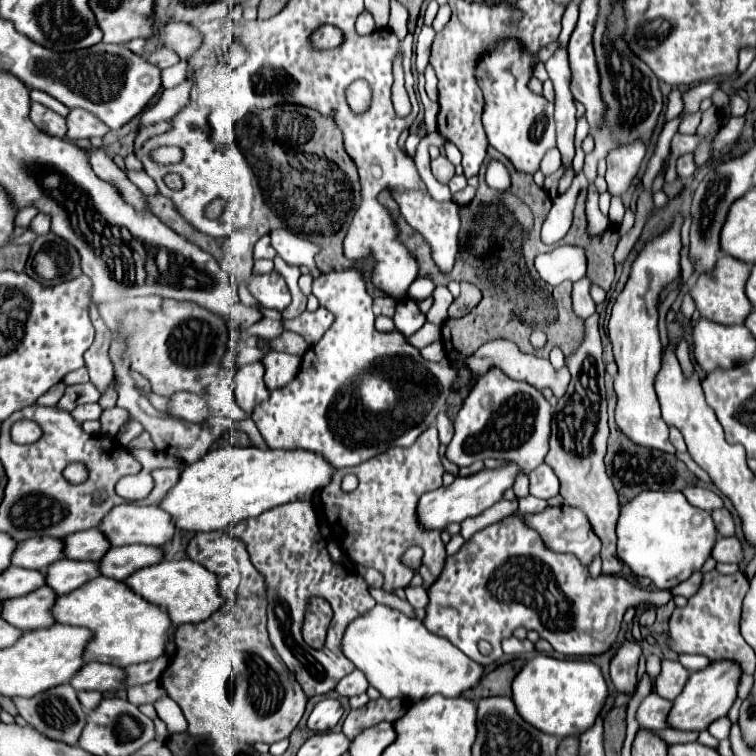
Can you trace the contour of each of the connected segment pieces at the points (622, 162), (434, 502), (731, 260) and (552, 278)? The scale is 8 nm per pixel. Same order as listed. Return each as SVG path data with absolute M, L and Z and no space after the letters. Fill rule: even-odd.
M635 139L629 145L615 147L613 151L609 151L605 179L611 195L623 195L629 189L633 177L641 167L643 155L645 155L645 143L641 139Z
M509 463L499 469L483 469L469 477L457 477L449 487L439 487L435 491L429 491L421 495L417 503L417 521L423 529L439 529L443 531L449 523L461 523L467 517L475 517L489 509L493 503L497 503L503 493L513 487L513 479L519 471L519 465Z
M719 255L711 273L697 275L689 287L689 295L695 301L695 307L701 313L701 317L721 323L721 325L743 323L743 319L751 313L751 303L745 297L745 281L747 281L749 271L751 269L747 263L743 263L735 257L729 257L729 255Z
M563 245L549 253L537 255L535 267L543 281L549 285L561 285L563 281L579 281L585 277L587 257L579 246Z

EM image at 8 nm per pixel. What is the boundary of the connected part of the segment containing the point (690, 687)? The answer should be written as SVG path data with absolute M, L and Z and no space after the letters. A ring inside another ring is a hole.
M711 663L707 669L691 673L683 691L673 701L673 707L669 711L667 723L671 729L679 731L703 731L709 727L711 721L727 715L729 707L733 705L737 697L737 685L739 685L741 669L735 667L735 663Z

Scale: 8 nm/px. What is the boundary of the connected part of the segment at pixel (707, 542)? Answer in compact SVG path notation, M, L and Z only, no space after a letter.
M641 491L629 503L621 505L617 521L617 557L637 575L649 577L659 589L673 589L681 581L689 579L691 573L699 571L705 559L711 555L717 531L711 513L691 507L683 493L679 491Z

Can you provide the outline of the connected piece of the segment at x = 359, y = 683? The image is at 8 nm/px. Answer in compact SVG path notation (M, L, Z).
M355 669L353 673L345 675L345 677L337 683L335 691L337 691L339 695L343 695L343 697L353 697L353 695L365 693L365 691L367 691L367 687L369 687L367 679L363 679L363 673Z

